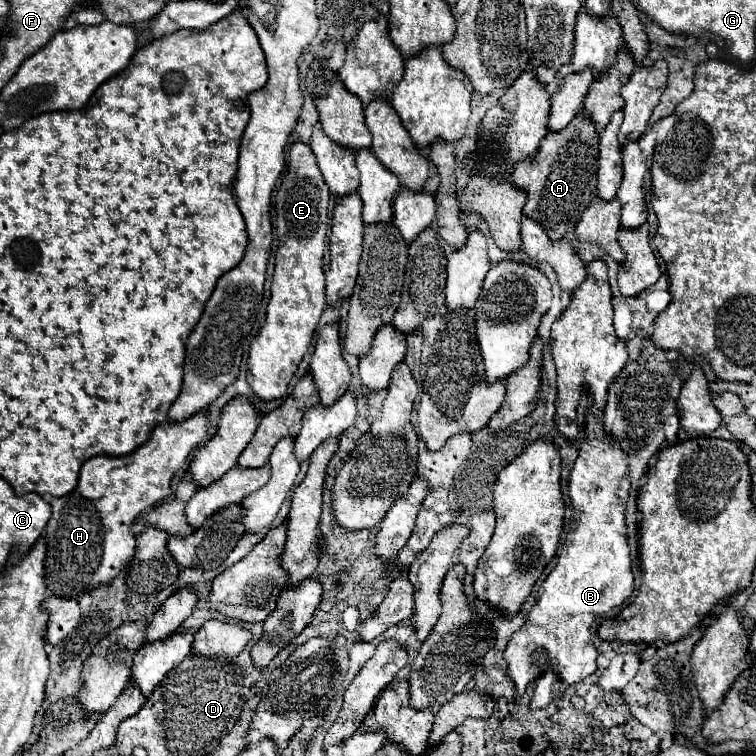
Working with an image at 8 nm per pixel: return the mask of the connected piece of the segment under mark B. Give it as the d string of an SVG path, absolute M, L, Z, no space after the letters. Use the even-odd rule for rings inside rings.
M587 409L587 437L579 447L579 457L571 471L569 479L569 495L573 505L571 529L561 545L557 565L547 575L543 585L539 587L539 597L529 611L525 625L513 633L505 649L505 661L509 663L509 677L515 683L517 697L525 693L525 687L541 677L545 671L553 669L559 677L573 685L589 677L597 671L597 649L591 641L591 625L597 617L603 617L609 611L619 611L631 593L635 591L633 573L631 573L631 557L627 543L627 525L625 525L625 503L629 497L629 455L621 449L619 441L615 441L603 427L601 419Z

